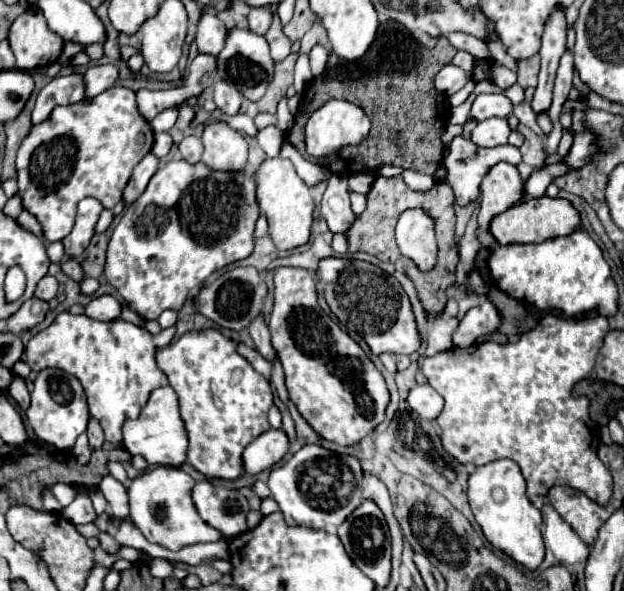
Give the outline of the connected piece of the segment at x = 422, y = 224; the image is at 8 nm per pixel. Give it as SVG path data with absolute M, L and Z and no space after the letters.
M408 209L396 225L396 241L402 255L410 257L422 271L436 265L434 223L422 209Z

